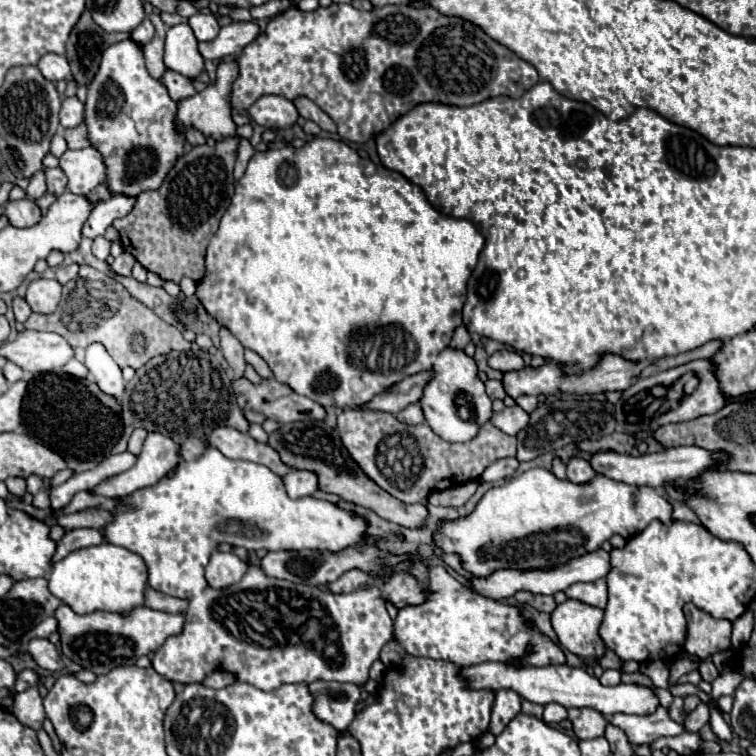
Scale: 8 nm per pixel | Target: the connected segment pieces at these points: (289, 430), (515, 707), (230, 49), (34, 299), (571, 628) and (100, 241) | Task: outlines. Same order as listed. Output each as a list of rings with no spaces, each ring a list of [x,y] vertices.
[[[296,421],[296,423],[286,423],[278,431],[270,435],[268,445],[272,445],[284,463],[296,469],[314,469],[318,473],[318,487],[326,493],[336,493],[344,501],[350,501],[354,505],[368,507],[376,511],[380,517],[404,525],[408,529],[422,529],[428,521],[428,509],[422,503],[414,505],[404,505],[402,501],[394,499],[390,493],[380,489],[374,481],[370,481],[362,469],[354,463],[354,459],[348,455],[346,447],[342,445],[340,435],[336,429],[328,427],[324,421]]]
[[[498,691],[494,697],[488,731],[492,735],[500,735],[502,729],[510,723],[510,719],[514,719],[520,713],[520,705],[522,699],[516,691]]]
[[[232,21],[230,25],[220,29],[216,39],[198,43],[198,51],[204,59],[220,59],[226,55],[240,55],[242,49],[256,39],[256,35],[258,35],[258,25]]]
[[[36,279],[28,285],[28,291],[26,291],[26,303],[30,305],[30,309],[34,313],[42,313],[42,315],[48,315],[48,313],[54,313],[56,307],[58,307],[58,301],[60,301],[60,283],[54,281],[54,279]]]
[[[566,599],[552,611],[552,627],[564,649],[578,657],[600,657],[606,647],[598,637],[604,611],[576,599]]]
[[[96,237],[94,243],[92,243],[92,253],[98,259],[106,259],[110,255],[110,241],[104,239],[104,237]]]

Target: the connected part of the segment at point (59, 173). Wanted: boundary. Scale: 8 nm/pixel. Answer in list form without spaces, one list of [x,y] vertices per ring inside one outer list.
[[[44,169],[46,171],[46,183],[48,183],[48,193],[58,197],[66,191],[66,185],[68,185],[68,179],[64,175],[62,169]]]

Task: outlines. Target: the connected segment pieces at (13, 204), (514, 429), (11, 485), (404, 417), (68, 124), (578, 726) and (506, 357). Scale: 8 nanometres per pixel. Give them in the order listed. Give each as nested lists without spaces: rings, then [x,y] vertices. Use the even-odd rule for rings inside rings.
[[[30,199],[8,201],[4,205],[4,213],[10,219],[10,225],[14,225],[14,227],[34,227],[42,219],[40,207]]]
[[[518,405],[506,407],[502,413],[496,413],[492,417],[492,423],[508,435],[516,435],[518,431],[522,431],[528,425],[528,421],[530,421],[530,415]]]
[[[18,477],[8,479],[8,481],[6,481],[6,487],[8,487],[8,491],[10,491],[12,495],[16,495],[16,497],[22,497],[22,495],[26,493],[26,481],[24,481],[24,479],[18,479]]]
[[[418,403],[402,409],[396,417],[398,417],[398,421],[402,421],[406,425],[420,425],[420,423],[424,423],[424,411],[422,411],[422,407]]]
[[[64,99],[62,101],[62,111],[60,111],[60,125],[64,129],[74,129],[84,121],[84,105],[76,99]]]
[[[568,709],[568,719],[572,721],[578,739],[594,739],[604,735],[608,721],[602,713],[594,709]]]
[[[500,349],[500,351],[496,351],[496,353],[488,359],[488,365],[490,365],[492,369],[498,369],[498,371],[506,373],[506,371],[522,369],[522,367],[524,367],[524,361],[522,361],[522,357],[520,357],[516,351]]]

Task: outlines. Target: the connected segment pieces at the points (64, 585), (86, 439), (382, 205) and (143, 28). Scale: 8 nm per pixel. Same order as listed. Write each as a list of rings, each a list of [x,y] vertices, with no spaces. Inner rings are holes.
[[[104,541],[94,547],[72,551],[62,561],[58,561],[52,569],[50,591],[78,613],[108,611],[128,615],[146,601],[148,567],[140,555]]]
[[[56,373],[38,375],[28,383],[22,401],[22,423],[26,433],[38,443],[64,459],[78,461],[92,461],[106,455],[122,435],[120,405],[114,397],[102,393],[94,381]]]
[[[314,139],[300,149],[268,149],[258,151],[250,159],[248,169],[236,183],[236,193],[220,219],[220,227],[208,243],[206,273],[202,281],[198,281],[196,285],[196,297],[200,299],[206,313],[218,321],[218,325],[226,327],[234,337],[238,337],[244,349],[258,353],[268,363],[268,367],[274,373],[274,379],[288,385],[294,393],[320,403],[322,407],[354,409],[370,403],[376,395],[390,391],[402,379],[432,369],[436,357],[450,345],[454,329],[462,325],[466,283],[478,263],[482,247],[484,237],[468,219],[456,219],[436,211],[428,203],[424,191],[418,185],[410,183],[404,175],[398,175],[396,171],[390,171],[382,165],[374,165],[370,159],[362,159],[354,149],[350,149],[342,141]]]
[[[144,19],[134,31],[130,31],[130,37],[132,37],[138,45],[146,45],[146,43],[154,37],[154,25],[150,23],[150,19]]]

